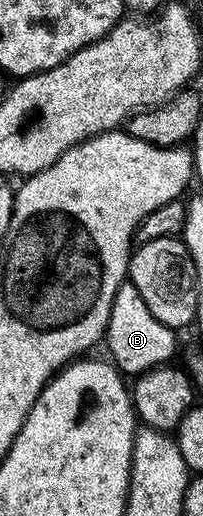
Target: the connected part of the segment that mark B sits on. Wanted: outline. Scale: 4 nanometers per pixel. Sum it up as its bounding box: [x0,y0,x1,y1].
[104,280,176,374]

